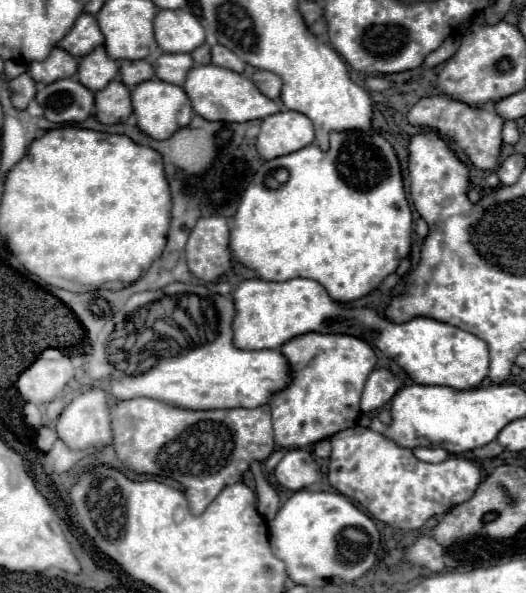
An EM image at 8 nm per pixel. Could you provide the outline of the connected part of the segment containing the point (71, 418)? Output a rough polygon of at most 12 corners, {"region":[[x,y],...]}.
{"region":[[96,386],[60,414],[72,450],[110,444],[108,394]]}

